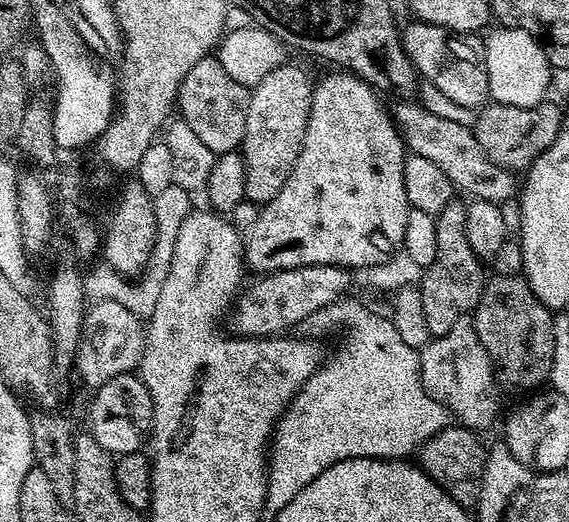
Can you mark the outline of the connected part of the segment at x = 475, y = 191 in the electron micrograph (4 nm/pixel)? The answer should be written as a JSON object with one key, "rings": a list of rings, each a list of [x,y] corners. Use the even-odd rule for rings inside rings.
{"rings":[[[398,100],[397,106],[392,106],[391,116],[393,118],[394,125],[397,126],[402,141],[405,142],[405,148],[412,156],[422,157],[427,159],[431,163],[435,163],[435,167],[439,167],[439,171],[443,171],[443,175],[447,175],[447,179],[453,184],[454,190],[460,191],[461,189],[465,193],[470,193],[470,198],[478,201],[490,201],[492,205],[501,207],[509,201],[518,196],[519,193],[519,181],[512,172],[504,169],[503,167],[496,166],[495,163],[491,163],[487,154],[483,151],[483,148],[479,145],[478,139],[474,130],[468,125],[463,123],[454,123],[451,119],[443,119],[439,115],[431,115],[431,111],[427,111],[422,105],[412,101]]]}

